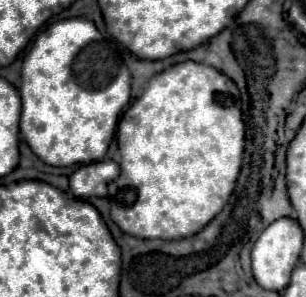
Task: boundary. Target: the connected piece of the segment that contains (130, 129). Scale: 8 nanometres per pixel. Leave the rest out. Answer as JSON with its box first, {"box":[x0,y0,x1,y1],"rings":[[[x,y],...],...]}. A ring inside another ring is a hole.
{"box":[109,61,245,239],"rings":[[[183,61],[177,63],[161,73],[157,73],[145,87],[143,95],[125,111],[123,119],[119,121],[119,131],[117,131],[117,143],[119,143],[119,153],[121,153],[121,175],[117,181],[109,185],[109,201],[111,201],[111,219],[119,225],[123,233],[129,233],[139,239],[183,239],[199,233],[227,203],[231,197],[233,189],[241,170],[241,159],[243,159],[243,143],[245,143],[245,125],[241,119],[241,105],[239,105],[239,91],[235,83],[217,71],[215,67],[209,67],[205,63],[195,63],[195,61]]]}

